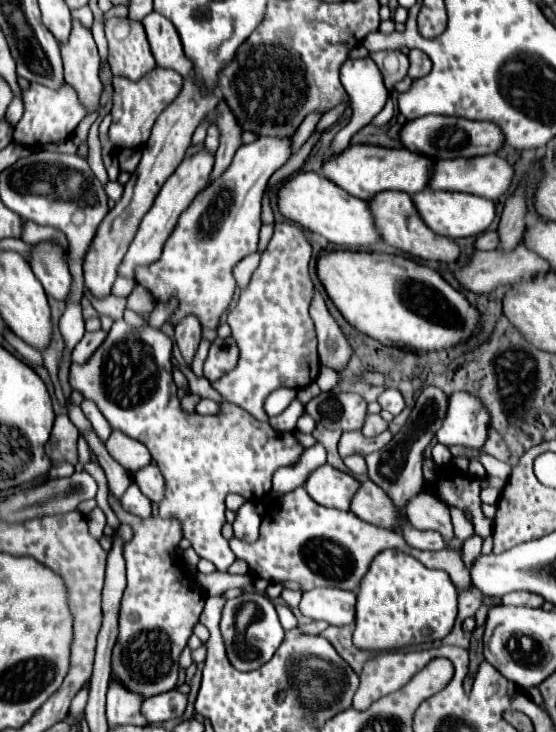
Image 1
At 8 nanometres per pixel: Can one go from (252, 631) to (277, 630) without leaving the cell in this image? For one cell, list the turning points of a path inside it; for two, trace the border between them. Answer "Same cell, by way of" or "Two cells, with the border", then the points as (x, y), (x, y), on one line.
Same cell, by way of (271, 628)

